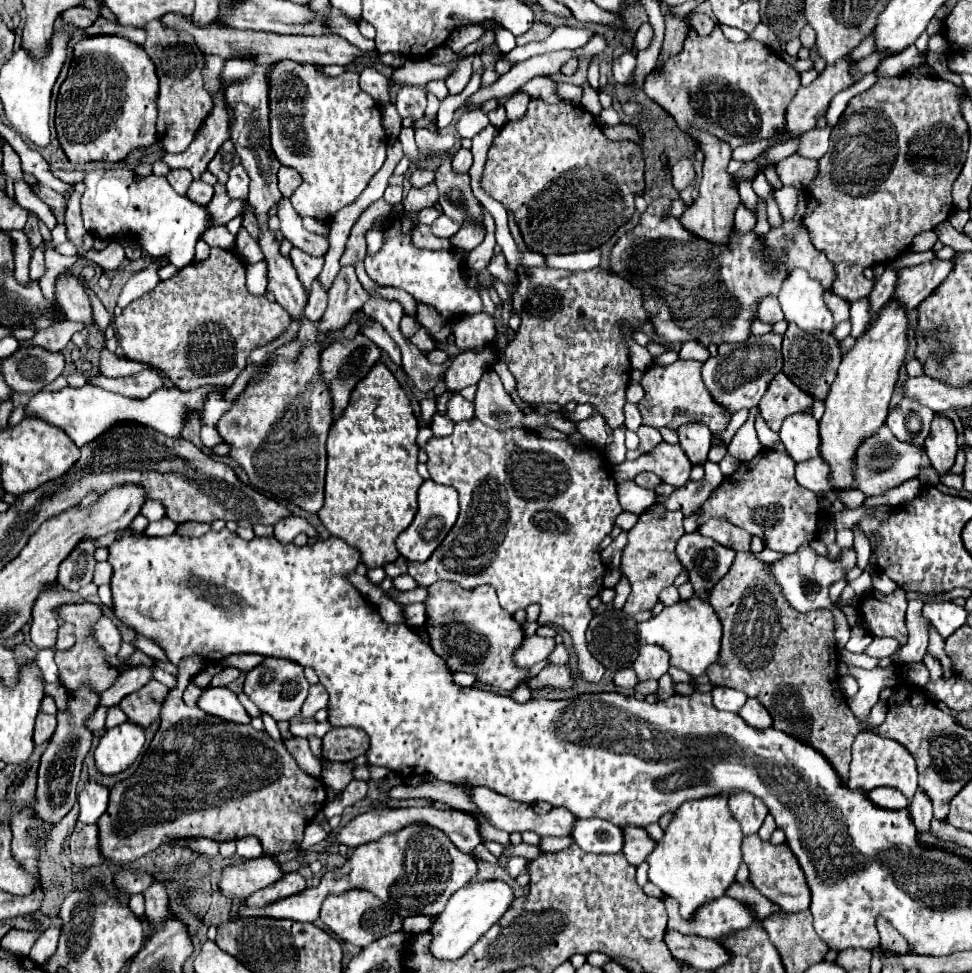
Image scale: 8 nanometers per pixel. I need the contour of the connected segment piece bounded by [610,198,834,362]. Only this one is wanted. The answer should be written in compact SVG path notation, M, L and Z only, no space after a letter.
M654 198L648 204L640 224L612 248L610 268L632 280L632 284L644 292L644 306L652 316L656 334L666 344L684 342L680 358L704 362L710 358L706 348L710 342L748 340L760 300L768 294L776 296L784 276L788 276L792 268L806 268L812 278L830 290L834 268L822 252L812 248L808 230L798 222L784 222L780 228L772 228L764 240L754 232L740 236L732 230L728 246L716 248L716 244L708 244L684 232L678 218L662 218L668 206L668 198Z

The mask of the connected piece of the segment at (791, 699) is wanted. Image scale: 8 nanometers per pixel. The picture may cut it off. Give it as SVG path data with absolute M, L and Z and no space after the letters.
M738 552L734 564L728 574L720 578L712 590L708 602L716 610L718 618L724 626L720 658L714 662L706 674L714 686L728 686L734 690L742 690L746 696L756 698L772 716L774 728L790 734L802 744L818 750L836 770L844 784L848 782L848 764L852 754L852 742L856 734L862 730L856 716L848 708L842 698L838 684L838 654L836 654L836 638L834 638L834 614L826 608L800 614L788 608L784 596L780 596L780 588L772 584L772 576L768 576L766 566L754 558L752 552Z

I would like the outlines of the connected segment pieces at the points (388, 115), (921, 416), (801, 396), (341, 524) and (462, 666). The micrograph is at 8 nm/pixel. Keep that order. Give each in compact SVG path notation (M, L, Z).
M390 102L390 104L382 104L382 126L386 130L386 134L396 140L398 138L398 132L402 128L402 118L400 114L396 112L396 106Z
M902 398L902 402L888 414L886 426L900 442L908 442L924 450L924 440L930 434L932 418L934 418L934 412L930 408L916 404L916 400Z
M778 372L774 380L770 382L766 394L760 400L760 414L770 426L770 430L778 432L782 422L796 412L804 412L808 406L812 406L812 396L796 388L784 372Z
M378 362L354 388L350 402L346 410L340 414L340 418L334 422L330 434L328 434L327 470L325 478L324 506L318 512L320 522L326 526L326 530L346 540L352 548L360 552L362 562L368 568L384 566L392 560L396 560L400 554L396 550L396 536L408 528L408 524L414 520L416 514L416 494L420 484L424 482L422 476L416 472L418 464L418 420L414 418L410 400L394 374Z
M434 582L428 586L426 606L426 634L430 638L430 648L448 664L452 672L470 672L478 682L488 686L498 686L502 690L514 690L522 682L528 688L552 688L568 690L574 686L570 664L550 664L542 672L528 678L528 668L518 668L512 662L512 654L520 648L524 640L522 624L514 620L500 604L496 590L482 584L472 590L464 590L456 582Z

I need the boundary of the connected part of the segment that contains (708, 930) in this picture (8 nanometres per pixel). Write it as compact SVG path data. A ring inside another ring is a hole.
M722 896L718 900L710 900L702 904L688 920L680 916L678 902L672 898L666 898L666 910L668 910L668 930L678 930L688 936L704 936L720 940L724 936L732 936L732 932L746 928L754 918L744 908L744 904Z

